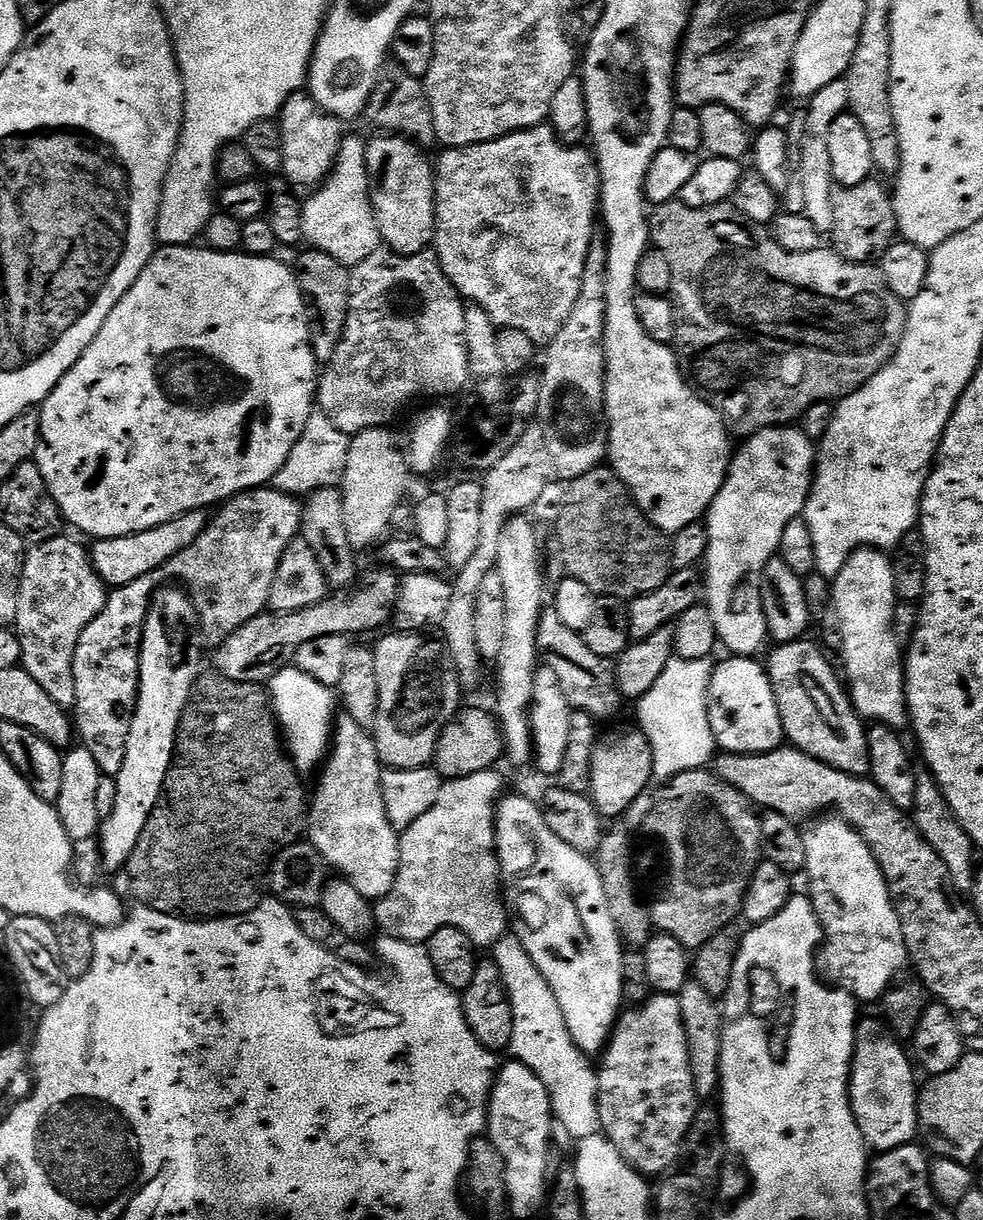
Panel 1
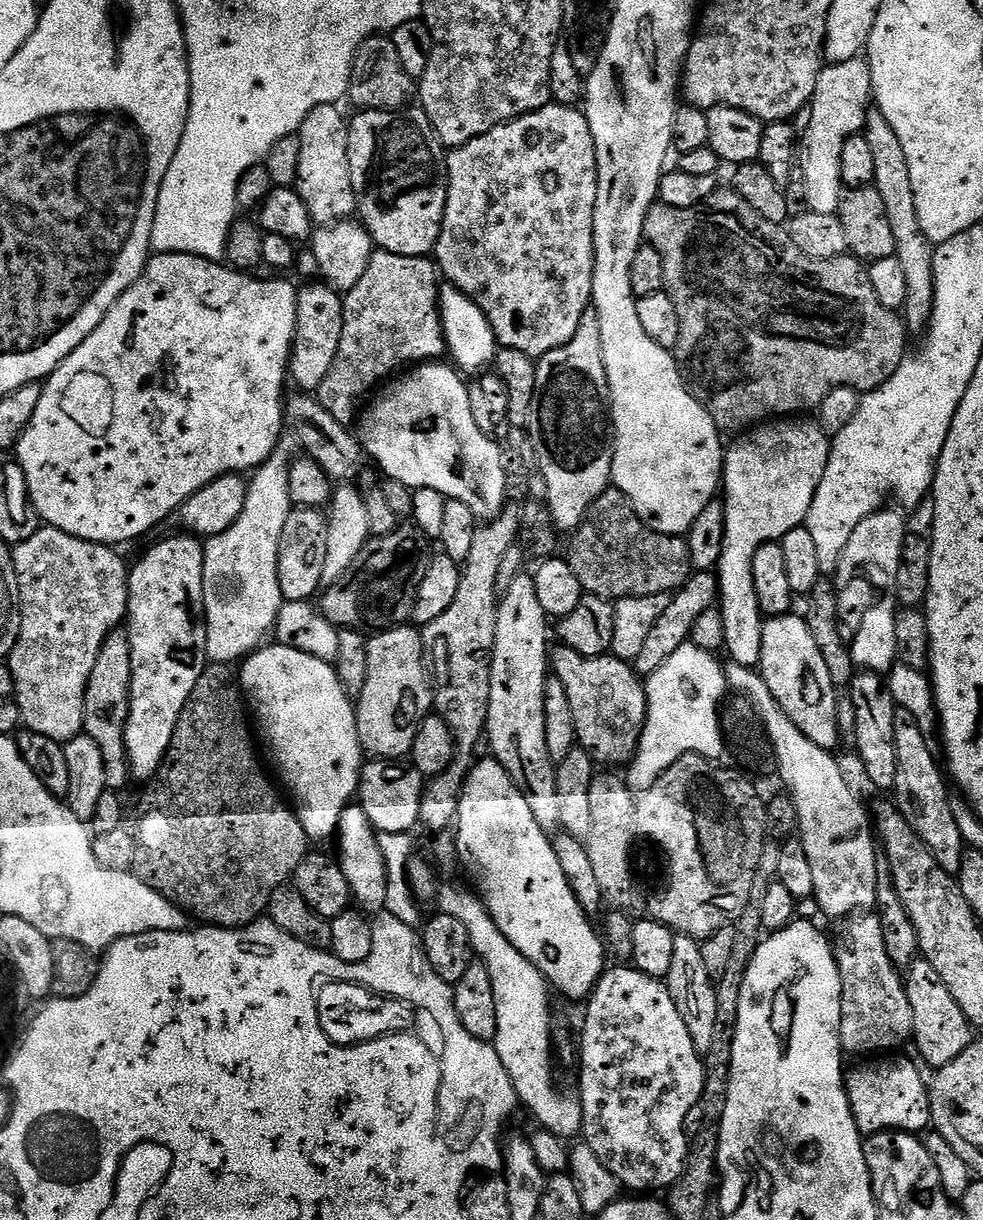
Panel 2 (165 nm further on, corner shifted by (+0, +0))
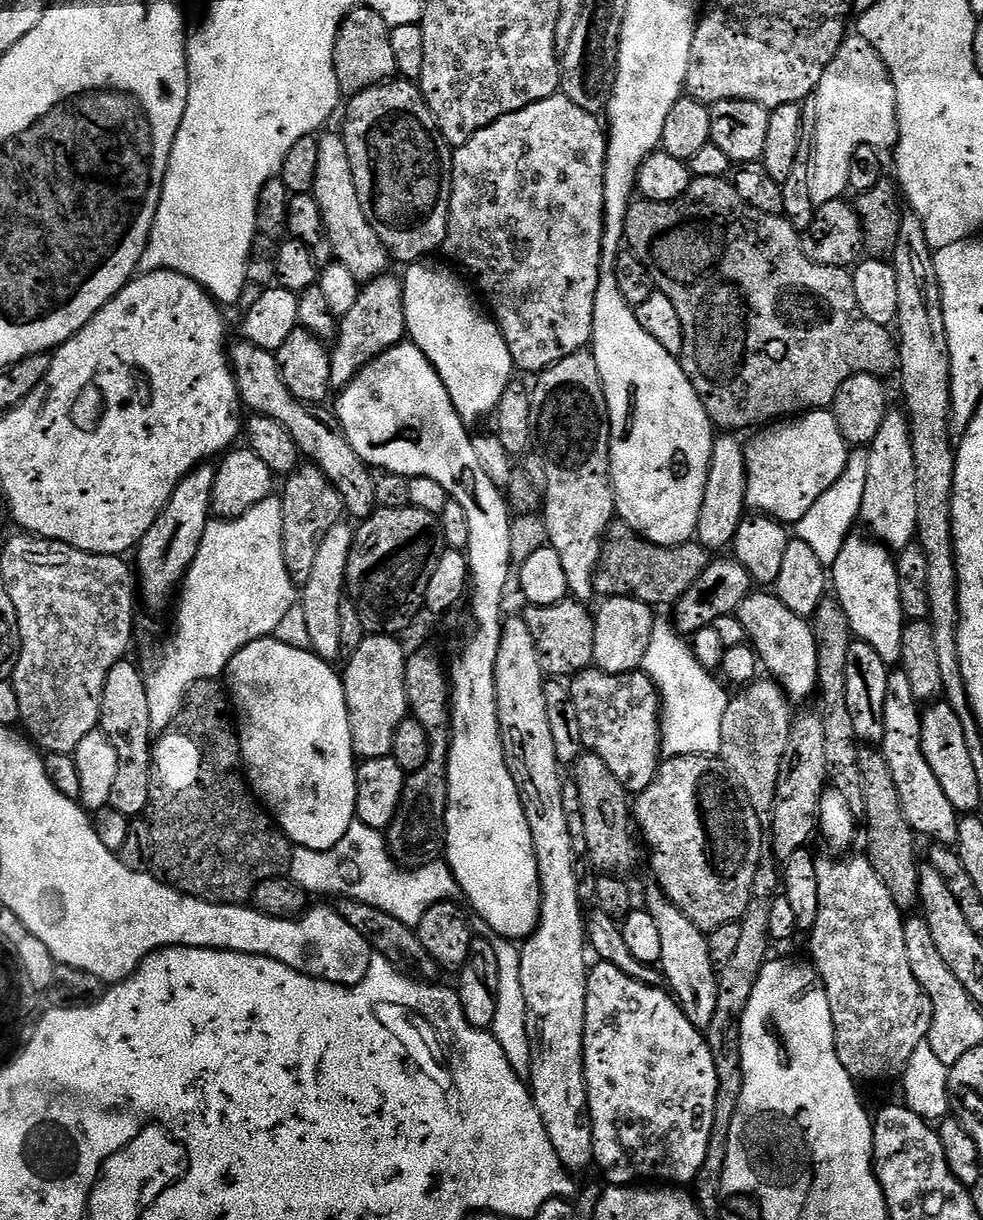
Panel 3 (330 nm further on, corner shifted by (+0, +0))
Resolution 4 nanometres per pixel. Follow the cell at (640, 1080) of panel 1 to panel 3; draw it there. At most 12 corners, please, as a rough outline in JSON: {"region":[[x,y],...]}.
{"region":[[591,965],[584,1081],[612,1186],[688,1186],[718,1070],[663,987]]}

